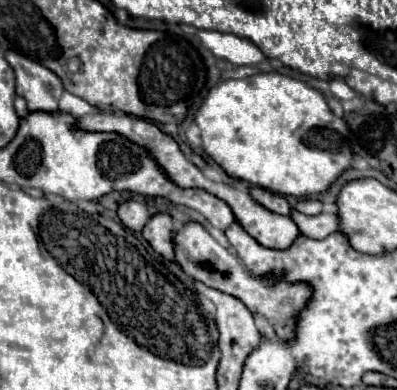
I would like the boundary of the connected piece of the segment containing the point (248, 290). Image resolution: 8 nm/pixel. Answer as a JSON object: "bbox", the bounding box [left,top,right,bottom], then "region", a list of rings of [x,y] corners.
{"bbox":[174,222,312,340],"region":[[[190,222],[184,224],[176,236],[174,236],[174,254],[176,254],[176,262],[180,264],[180,268],[194,280],[216,288],[220,292],[226,292],[238,300],[242,300],[246,304],[248,310],[262,314],[270,326],[276,330],[278,338],[286,340],[292,336],[292,326],[294,320],[298,316],[298,312],[306,306],[308,298],[312,296],[312,288],[306,284],[286,284],[286,282],[278,282],[278,284],[268,284],[262,278],[254,278],[254,276],[246,276],[244,266],[238,264],[238,258],[232,256],[226,248],[222,248],[208,232],[202,224],[198,222]]]}

